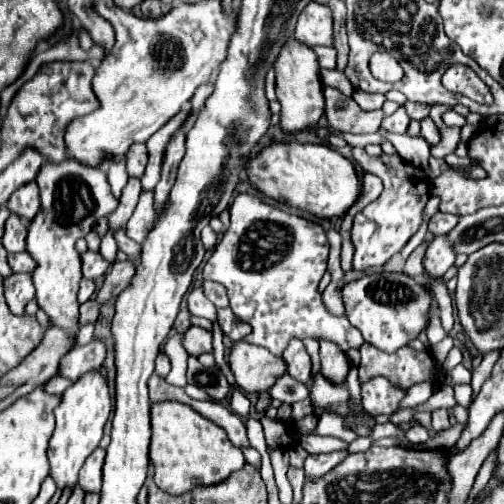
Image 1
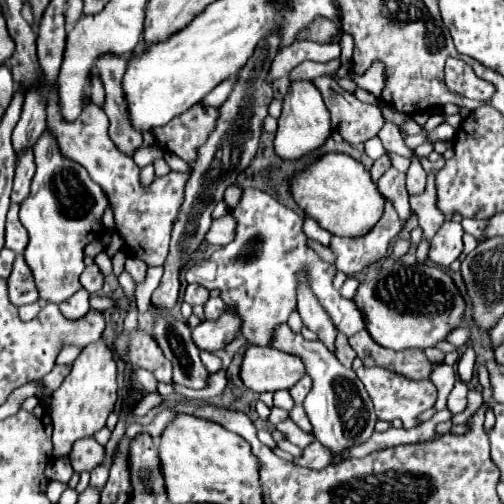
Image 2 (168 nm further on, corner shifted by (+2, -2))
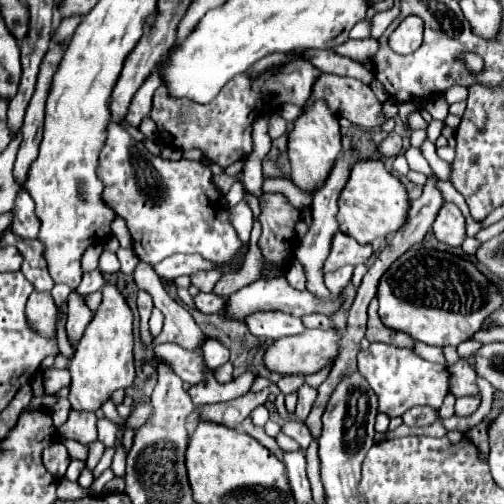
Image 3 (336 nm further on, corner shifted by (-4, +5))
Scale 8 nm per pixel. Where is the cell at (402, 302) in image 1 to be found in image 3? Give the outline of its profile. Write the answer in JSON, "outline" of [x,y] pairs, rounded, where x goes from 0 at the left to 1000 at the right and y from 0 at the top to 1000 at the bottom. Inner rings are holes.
{"outline":[[[817,492],[794,508],[754,552],[750,583],[754,635],[766,651],[806,659],[821,675],[857,687],[909,687],[937,671],[956,639],[992,611],[988,575],[944,528],[893,500]]]}

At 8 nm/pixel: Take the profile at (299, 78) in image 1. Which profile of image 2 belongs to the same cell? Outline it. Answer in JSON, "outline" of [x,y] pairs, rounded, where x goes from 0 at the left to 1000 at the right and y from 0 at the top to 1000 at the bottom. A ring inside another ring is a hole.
{"outline":[[[579,161],[567,192],[563,192],[563,212],[560,228],[552,236],[552,260],[544,276],[544,296],[548,308],[567,315],[567,319],[587,319],[603,312],[615,300],[627,300],[647,284],[655,272],[659,252],[655,252],[655,228],[651,216],[643,212],[635,181],[627,181],[619,161]]]}

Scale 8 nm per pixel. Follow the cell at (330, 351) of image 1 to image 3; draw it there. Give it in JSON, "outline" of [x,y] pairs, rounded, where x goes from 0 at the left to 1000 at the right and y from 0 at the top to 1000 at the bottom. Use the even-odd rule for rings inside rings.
{"outline":[[[706,302],[679,306],[675,317],[667,321],[667,329],[659,333],[655,349],[647,353],[647,361],[627,377],[623,401],[619,401],[619,429],[623,429],[619,448],[615,448],[611,464],[591,476],[591,484],[587,484],[587,492],[583,492],[583,512],[599,524],[599,532],[603,532],[603,540],[607,540],[607,571],[615,571],[615,579],[619,579],[627,591],[651,595],[651,599],[659,595],[659,591],[655,591],[659,583],[655,583],[655,575],[647,571],[647,563],[643,563],[643,556],[639,556],[639,548],[643,548],[643,520],[647,520],[647,512],[651,512],[651,500],[655,500],[655,488],[659,488],[659,472],[663,472],[663,464],[671,460],[671,444],[667,444],[671,405],[667,405],[667,397],[671,397],[675,377],[679,377],[683,365],[687,365],[694,329],[698,329],[702,321],[706,321]]]}

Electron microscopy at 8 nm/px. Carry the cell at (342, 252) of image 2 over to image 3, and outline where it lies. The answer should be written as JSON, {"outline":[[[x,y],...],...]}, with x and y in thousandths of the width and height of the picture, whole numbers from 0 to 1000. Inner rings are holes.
{"outline":[[[671,460],[659,476],[659,496],[655,496],[655,508],[647,512],[647,524],[643,524],[643,540],[655,540],[655,536],[667,536],[683,524],[698,524],[698,528],[710,528],[710,524],[726,524],[726,516],[742,504],[742,492],[734,484],[710,484],[706,476],[698,476],[694,468]]]}

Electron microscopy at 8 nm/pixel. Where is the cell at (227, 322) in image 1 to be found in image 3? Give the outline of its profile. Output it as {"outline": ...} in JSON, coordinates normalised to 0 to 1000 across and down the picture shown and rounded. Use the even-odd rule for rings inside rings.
{"outline":[[[397,579],[393,587],[385,587],[385,599],[389,599],[389,611],[393,611],[397,619],[405,619],[405,623],[429,623],[429,619],[437,619],[437,615],[444,611],[444,603],[448,603],[448,595],[444,595],[440,587],[425,583],[425,579],[417,579],[417,583]]]}

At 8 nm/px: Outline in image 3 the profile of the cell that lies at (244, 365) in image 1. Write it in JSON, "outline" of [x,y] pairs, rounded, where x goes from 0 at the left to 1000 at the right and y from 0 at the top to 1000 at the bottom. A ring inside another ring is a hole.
{"outline":[[[655,651],[655,655],[607,655],[599,667],[540,675],[524,698],[524,726],[536,738],[560,742],[560,746],[591,746],[591,742],[607,746],[607,742],[631,738],[639,726],[647,726],[655,714],[663,714],[663,706],[671,702],[675,671],[679,671],[679,663],[667,659],[663,651]]]}

